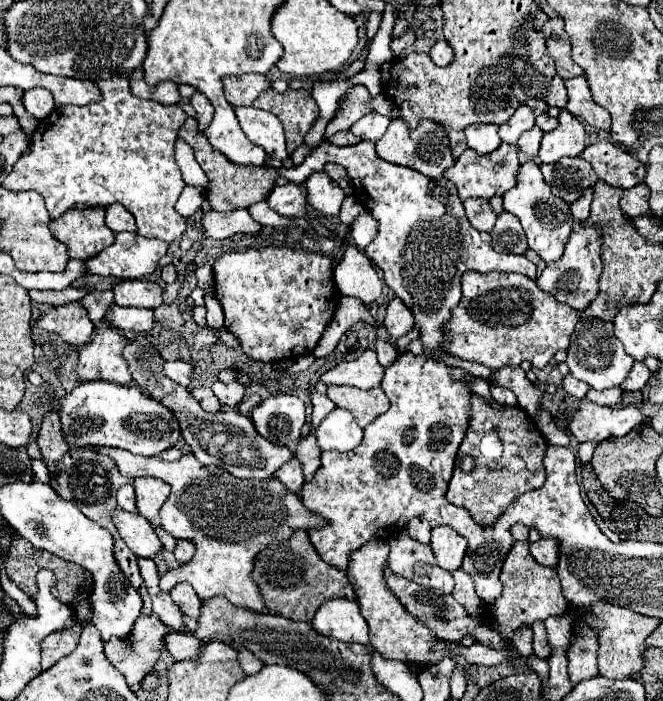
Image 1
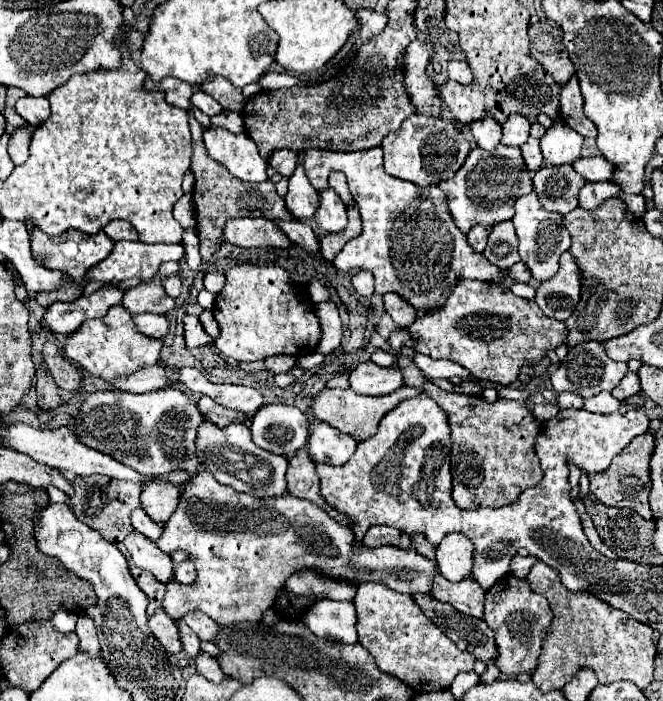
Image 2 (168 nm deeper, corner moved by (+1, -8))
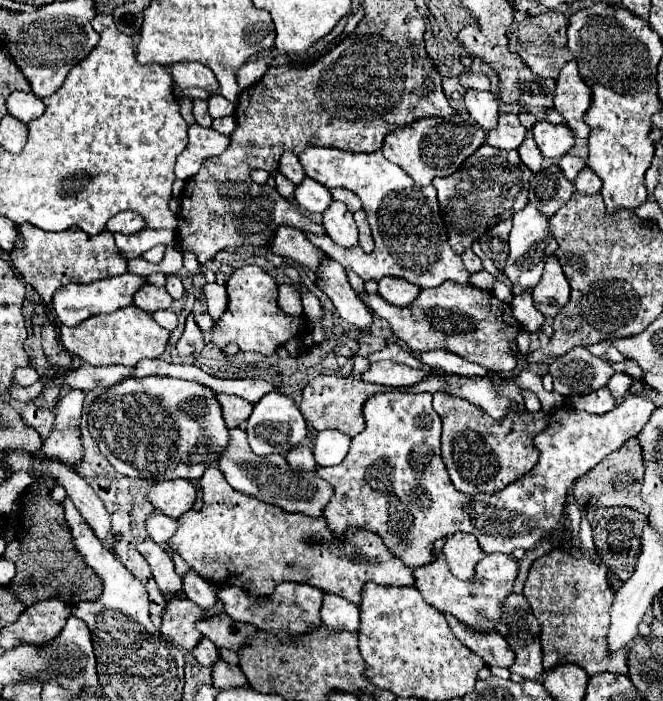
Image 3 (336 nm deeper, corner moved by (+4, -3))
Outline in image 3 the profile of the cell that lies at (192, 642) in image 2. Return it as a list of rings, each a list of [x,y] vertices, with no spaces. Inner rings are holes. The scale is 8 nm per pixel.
[[[202,637],[202,639],[198,641],[198,645],[192,649],[192,655],[194,655],[194,659],[196,659],[200,665],[212,667],[212,663],[216,663],[216,659],[218,659],[218,649],[216,649],[216,645],[214,645],[210,639]]]

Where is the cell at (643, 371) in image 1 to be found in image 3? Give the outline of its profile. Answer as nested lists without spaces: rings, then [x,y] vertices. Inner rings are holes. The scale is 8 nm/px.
[[[614,373],[612,379],[608,381],[608,389],[610,389],[610,393],[612,393],[612,397],[616,401],[622,399],[628,393],[630,385],[632,385],[632,377],[630,375],[624,375],[624,373]]]

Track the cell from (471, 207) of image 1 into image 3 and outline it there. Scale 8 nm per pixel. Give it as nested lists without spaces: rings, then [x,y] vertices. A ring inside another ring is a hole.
[[[466,249],[466,251],[462,253],[462,261],[464,261],[464,265],[466,265],[466,269],[468,269],[470,273],[476,273],[476,271],[482,269],[482,261],[480,261],[480,257],[478,257],[472,249]]]

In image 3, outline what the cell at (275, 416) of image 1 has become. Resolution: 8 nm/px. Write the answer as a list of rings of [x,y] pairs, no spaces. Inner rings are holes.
[[[272,391],[272,393],[264,395],[254,405],[254,411],[248,419],[246,433],[248,433],[248,441],[250,441],[250,447],[254,453],[258,453],[258,455],[272,455],[272,453],[286,455],[292,447],[300,445],[306,439],[308,427],[306,427],[306,421],[302,417],[300,409],[294,405],[294,401],[278,391]]]

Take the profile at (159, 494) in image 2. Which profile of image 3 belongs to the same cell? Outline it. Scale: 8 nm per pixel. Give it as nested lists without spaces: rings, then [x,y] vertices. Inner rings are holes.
[[[186,479],[156,481],[148,489],[148,501],[154,505],[154,509],[174,519],[188,511],[194,505],[194,499],[194,485]]]

